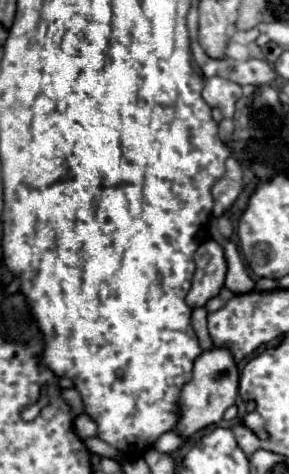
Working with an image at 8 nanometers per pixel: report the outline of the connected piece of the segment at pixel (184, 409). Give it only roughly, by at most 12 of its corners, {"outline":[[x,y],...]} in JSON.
{"outline":[[226,348],[202,352],[178,400],[174,432],[218,424],[238,396]]}

